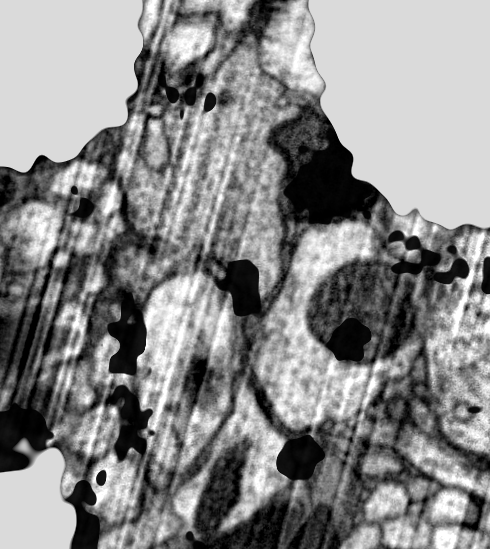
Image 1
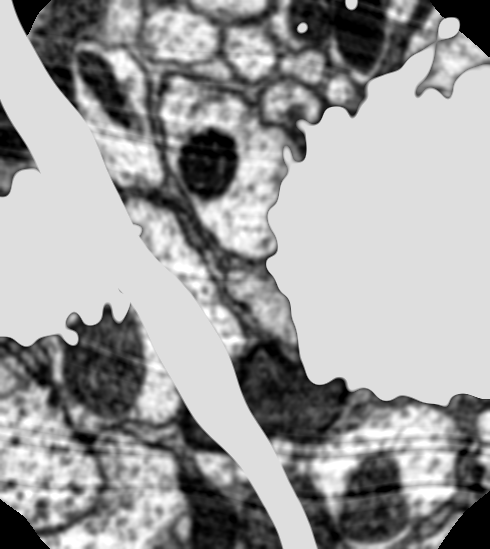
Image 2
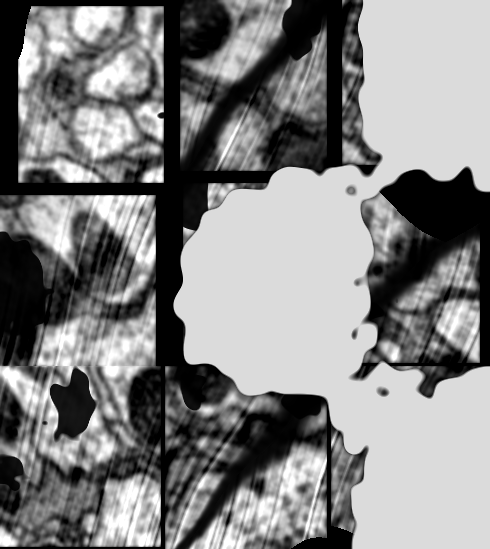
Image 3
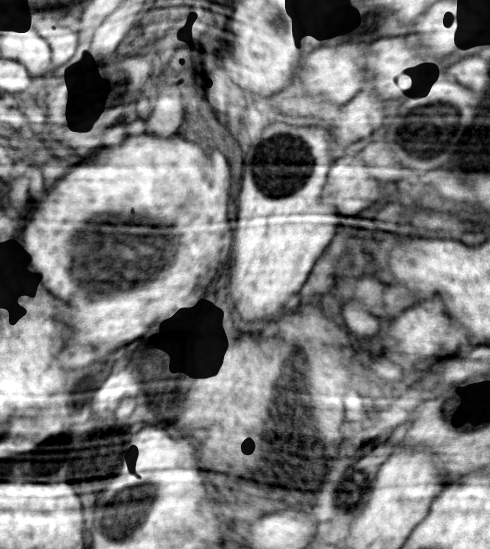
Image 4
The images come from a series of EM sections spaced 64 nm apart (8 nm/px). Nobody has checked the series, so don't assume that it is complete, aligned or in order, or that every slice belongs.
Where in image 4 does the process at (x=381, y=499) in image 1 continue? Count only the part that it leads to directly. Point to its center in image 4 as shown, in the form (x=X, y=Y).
(x=116, y=27)

